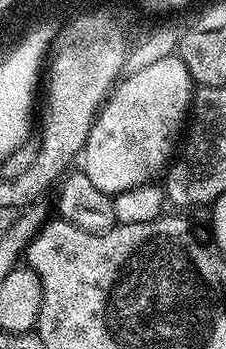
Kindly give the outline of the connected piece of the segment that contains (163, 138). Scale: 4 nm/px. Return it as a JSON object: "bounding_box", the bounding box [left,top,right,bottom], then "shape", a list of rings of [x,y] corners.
{"bounding_box":[81,55,193,195],"shape":[[[164,55],[157,62],[148,60],[131,72],[103,102],[81,154],[81,171],[89,175],[89,183],[112,195],[154,182],[155,176],[168,168],[193,100],[191,76],[178,55]]]}

